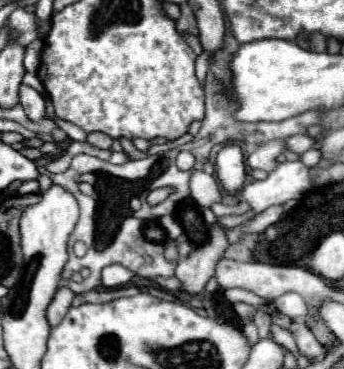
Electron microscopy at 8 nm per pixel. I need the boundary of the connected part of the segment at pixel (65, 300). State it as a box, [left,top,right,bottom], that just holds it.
[46,287,74,327]

